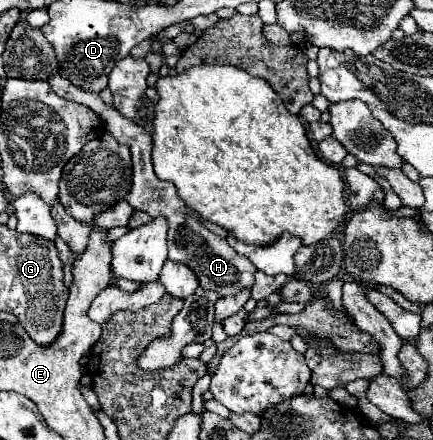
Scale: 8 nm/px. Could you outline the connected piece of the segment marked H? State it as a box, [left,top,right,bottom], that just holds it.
[50,75,256,297]

